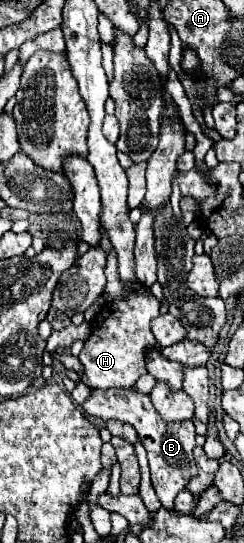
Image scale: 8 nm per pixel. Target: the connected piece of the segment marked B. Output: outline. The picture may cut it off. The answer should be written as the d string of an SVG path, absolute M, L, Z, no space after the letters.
M109 388L109 390L91 390L91 396L81 404L81 408L85 410L85 414L89 416L95 416L99 420L121 420L125 424L131 424L137 434L139 434L139 440L143 444L143 448L147 450L147 458L149 458L149 468L151 468L151 482L153 482L153 488L161 500L161 504L171 510L173 508L173 500L175 496L187 486L187 482L197 474L197 466L195 466L195 460L193 460L193 448L195 448L195 426L191 420L183 420L183 422L165 422L153 402L151 402L151 396L149 394L143 394L143 392L137 392L135 388Z

